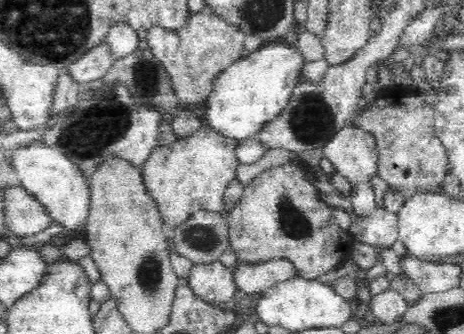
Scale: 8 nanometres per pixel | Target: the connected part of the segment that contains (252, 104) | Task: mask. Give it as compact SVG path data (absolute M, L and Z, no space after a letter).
M288 38L264 41L257 50L247 56L234 59L218 75L214 92L206 98L207 110L204 122L220 129L224 135L239 141L236 156L242 163L253 163L260 160L270 147L256 134L260 127L271 118L282 112L289 103L292 91L302 79L306 55L298 45L288 42Z

